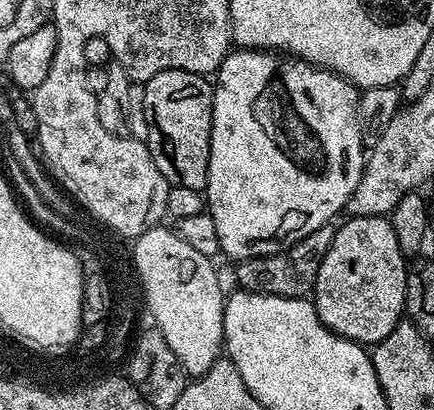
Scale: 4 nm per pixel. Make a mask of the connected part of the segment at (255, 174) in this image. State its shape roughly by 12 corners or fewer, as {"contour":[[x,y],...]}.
{"contour":[[254,48],[217,71],[220,249],[279,254],[365,165],[354,82]]}

